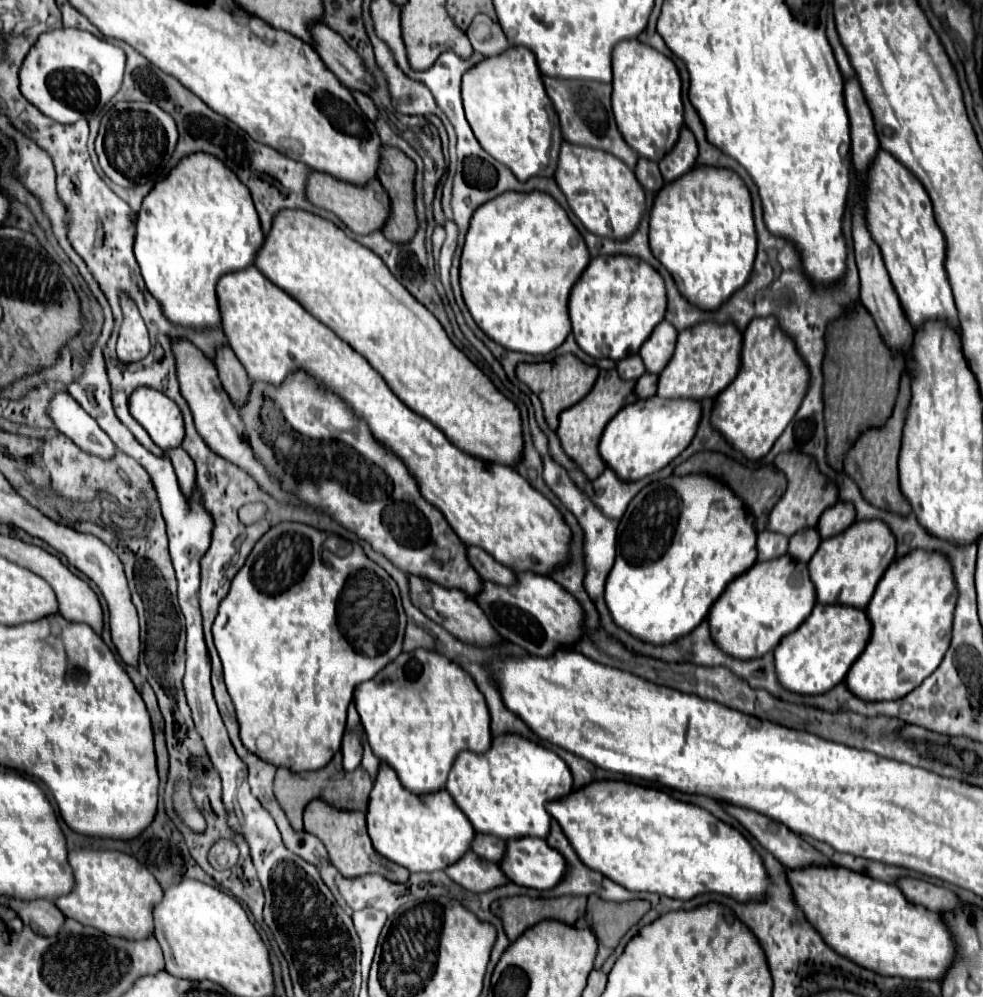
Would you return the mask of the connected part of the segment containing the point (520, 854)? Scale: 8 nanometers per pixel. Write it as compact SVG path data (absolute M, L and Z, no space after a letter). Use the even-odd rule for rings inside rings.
M535 837L509 839L505 855L499 861L499 867L507 875L509 881L513 881L517 885L539 889L539 891L555 887L565 877L565 873L567 873L567 865L565 865L565 859L561 857L561 853L551 849L543 839L535 839Z

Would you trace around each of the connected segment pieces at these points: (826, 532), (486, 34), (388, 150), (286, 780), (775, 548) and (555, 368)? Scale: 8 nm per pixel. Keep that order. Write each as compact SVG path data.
M837 501L833 507L829 507L821 515L821 519L817 523L817 529L819 529L821 537L827 539L827 537L833 537L833 535L841 533L853 521L855 521L855 507L847 501Z
M477 15L471 25L467 27L467 37L475 51L483 53L485 57L499 55L509 47L507 37L499 23L491 21L487 15Z
M383 147L381 151L381 165L379 165L379 181L385 187L385 191L391 197L391 205L393 205L393 213L387 221L387 225L383 227L383 235L391 241L391 243L409 243L417 231L417 213L415 213L415 189L413 189L413 181L415 181L415 163L399 149L395 147Z
M341 751L333 755L333 759L327 763L327 767L321 767L317 771L293 773L287 767L279 767L277 775L275 775L275 797L277 797L279 805L283 807L283 811L287 813L287 819L293 825L293 829L299 829L299 831L303 829L303 809L309 801L325 799L327 803L331 803L333 807L339 807L339 809L365 811L371 787L373 787L373 781L363 767L357 767L355 771L345 771L343 769Z
M761 531L757 537L757 551L759 551L759 561L769 561L775 559L779 555L787 553L787 545L789 545L789 537L783 533L775 533L775 531Z
M571 353L561 355L561 357L553 359L551 363L519 363L517 365L519 381L529 385L529 389L541 399L543 411L545 411L545 419L547 419L547 423L549 423L549 427L553 431L559 425L559 413L565 411L567 407L573 407L575 403L579 403L591 391L597 375L599 375L597 367L585 365L583 361L579 361Z

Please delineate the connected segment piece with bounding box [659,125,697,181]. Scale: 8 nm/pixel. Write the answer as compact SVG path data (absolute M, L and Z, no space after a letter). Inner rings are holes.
M683 125L675 147L659 161L659 169L665 181L673 181L685 175L697 163L697 141L687 125Z

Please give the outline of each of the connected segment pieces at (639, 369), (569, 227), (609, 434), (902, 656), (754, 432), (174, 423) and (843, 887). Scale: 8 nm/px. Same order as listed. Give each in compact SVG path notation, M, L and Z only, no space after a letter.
M627 355L625 359L617 361L617 371L621 375L621 379L639 379L639 375L645 373L645 365L641 361L641 355Z
M507 191L483 203L483 207L479 207L479 211L475 211L471 219L471 227L467 231L461 255L463 299L475 323L493 341L511 351L545 355L557 349L571 333L567 299L573 283L579 279L587 263L589 251L581 233L569 221L565 209L549 193Z
M657 395L637 399L635 403L625 405L605 427L599 453L623 481L647 477L671 463L691 443L699 419L701 405L693 399L663 399Z
M909 551L901 559L895 559L885 575L879 579L875 587L873 599L867 605L867 615L871 619L873 631L865 651L853 663L847 673L847 687L865 701L881 701L881 699L901 699L923 679L927 679L943 661L945 651L949 649L951 641L951 627L953 627L953 611L957 603L957 589L949 559L943 557L939 551Z
M755 317L743 331L741 369L731 385L717 395L711 423L747 459L759 459L769 453L775 439L795 417L807 387L809 369L795 341L783 333L777 317Z
M139 387L131 395L131 415L139 421L139 425L149 433L153 443L163 451L175 449L183 443L185 427L183 415L175 401L167 399L163 393Z
M829 865L785 869L795 905L823 941L839 955L879 975L941 981L955 959L955 943L941 915L905 899L899 887L869 875Z

